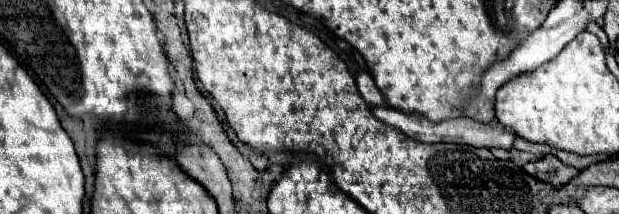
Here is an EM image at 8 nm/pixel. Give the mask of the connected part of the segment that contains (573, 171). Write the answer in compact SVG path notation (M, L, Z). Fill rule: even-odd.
M544 155L538 161L526 163L524 171L540 181L546 181L554 187L562 187L566 185L570 179L574 179L580 171L576 167L570 167L566 163L562 163L556 155Z

